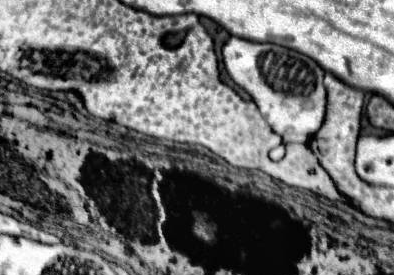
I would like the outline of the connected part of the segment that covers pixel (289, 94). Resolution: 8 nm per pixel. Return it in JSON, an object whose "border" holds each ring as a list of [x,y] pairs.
{"border":[[[229,37],[223,47],[223,63],[229,77],[245,89],[257,103],[261,115],[285,141],[307,143],[325,119],[325,71],[307,55],[273,43],[255,43],[241,37]]]}

